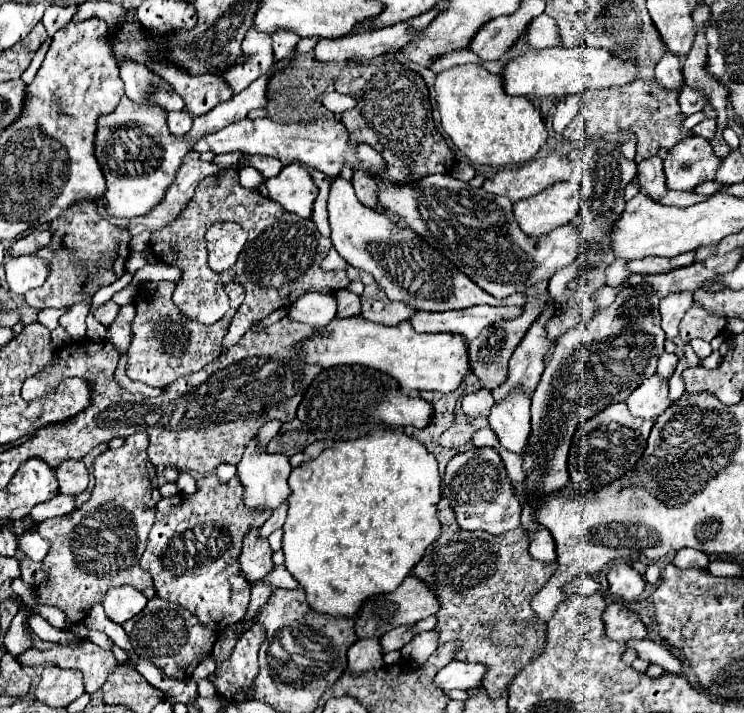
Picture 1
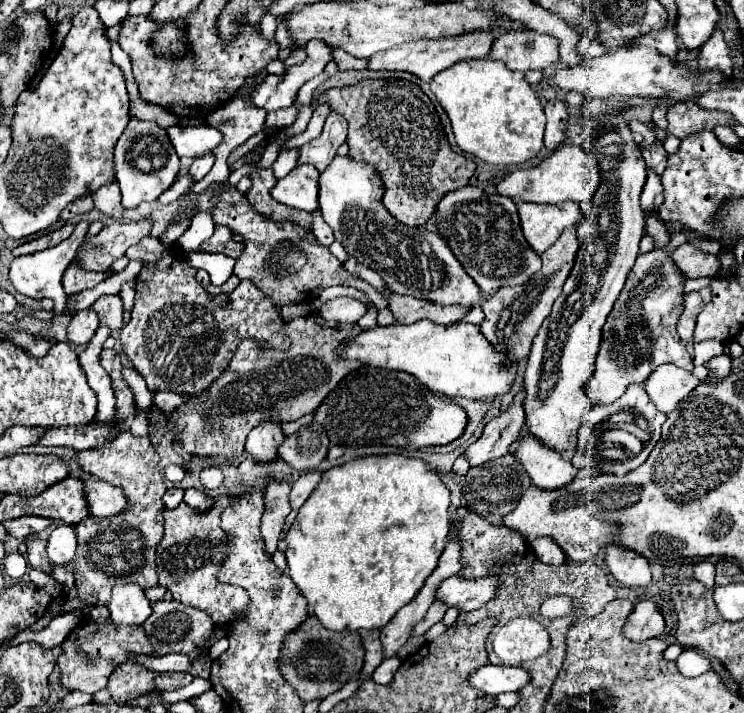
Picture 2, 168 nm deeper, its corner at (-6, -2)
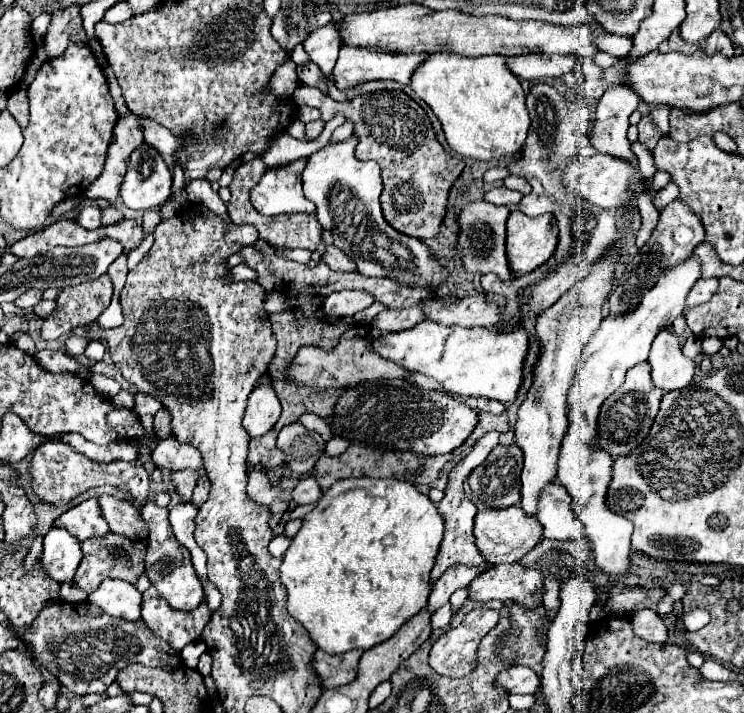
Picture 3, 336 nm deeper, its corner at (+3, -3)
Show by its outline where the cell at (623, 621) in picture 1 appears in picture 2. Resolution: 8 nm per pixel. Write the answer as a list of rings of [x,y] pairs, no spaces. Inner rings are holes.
[[[642,600],[634,604],[634,610],[622,630],[626,638],[640,642],[646,638],[660,636],[664,632],[664,618],[652,600]]]

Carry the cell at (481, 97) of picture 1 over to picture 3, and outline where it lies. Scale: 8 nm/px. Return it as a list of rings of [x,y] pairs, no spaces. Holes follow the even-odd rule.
[[[431,53],[427,59],[413,71],[411,89],[433,109],[437,119],[443,125],[447,143],[461,157],[491,161],[515,155],[529,131],[529,113],[525,107],[525,93],[519,79],[509,71],[507,59],[503,55],[487,55],[487,57],[461,57],[455,53]]]

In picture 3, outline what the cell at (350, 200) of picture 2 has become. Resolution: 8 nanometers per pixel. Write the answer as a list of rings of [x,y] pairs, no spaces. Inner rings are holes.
[[[351,135],[339,143],[327,143],[323,149],[307,159],[303,171],[303,191],[309,201],[317,205],[317,219],[323,229],[333,233],[333,245],[351,255],[357,271],[367,277],[389,277],[401,283],[435,283],[439,287],[447,271],[429,255],[423,241],[395,231],[381,215],[379,195],[383,191],[381,169],[375,161],[359,161],[355,147],[359,139]]]

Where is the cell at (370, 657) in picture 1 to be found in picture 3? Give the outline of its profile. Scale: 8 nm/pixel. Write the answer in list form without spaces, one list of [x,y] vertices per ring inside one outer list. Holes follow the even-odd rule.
[[[489,431],[485,433],[477,445],[473,447],[473,451],[451,471],[451,479],[449,479],[449,487],[445,491],[445,497],[443,501],[437,505],[439,513],[443,515],[443,521],[445,521],[445,537],[443,537],[443,543],[441,543],[441,549],[439,549],[439,555],[437,555],[437,561],[435,561],[435,567],[431,571],[431,579],[439,579],[439,575],[443,575],[443,571],[447,571],[447,567],[451,567],[451,563],[467,563],[467,565],[477,565],[479,563],[487,563],[479,551],[475,551],[475,539],[473,539],[473,519],[477,515],[477,507],[475,503],[471,503],[469,499],[465,499],[465,493],[463,493],[463,481],[469,477],[469,473],[487,459],[489,451],[499,445],[499,433],[497,431]]]

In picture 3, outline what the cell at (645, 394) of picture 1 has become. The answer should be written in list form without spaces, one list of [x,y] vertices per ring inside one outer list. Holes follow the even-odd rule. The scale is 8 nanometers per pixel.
[[[659,331],[651,345],[649,363],[653,367],[653,383],[665,391],[687,387],[697,367],[695,359],[681,353],[681,343],[671,331]]]

